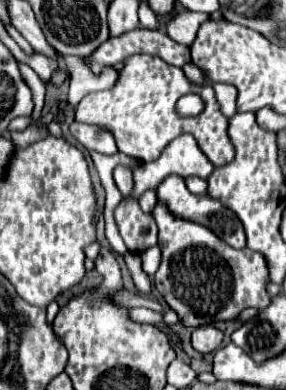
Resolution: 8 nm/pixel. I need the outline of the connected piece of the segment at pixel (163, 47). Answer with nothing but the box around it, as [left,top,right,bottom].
[91,29,191,73]

